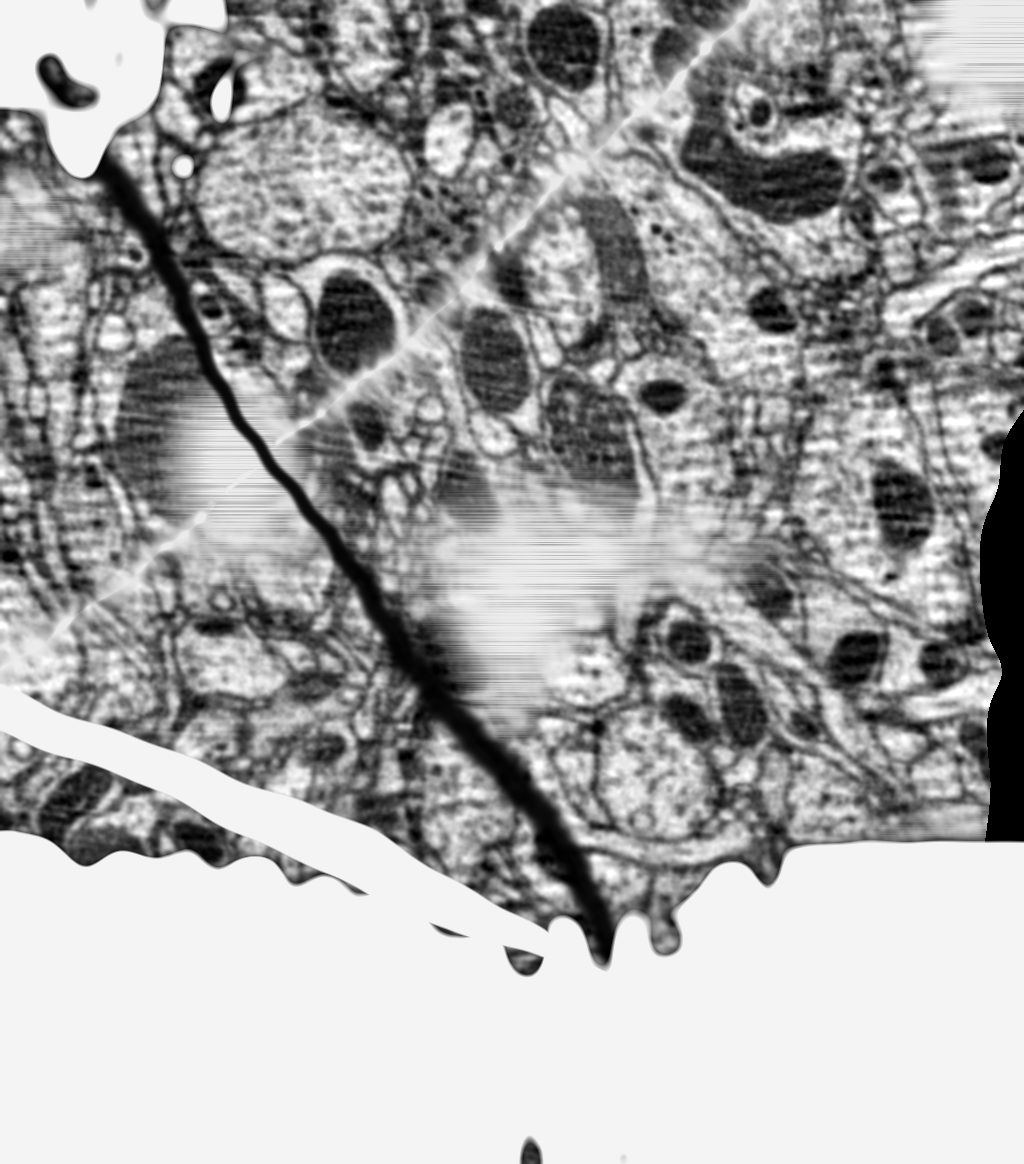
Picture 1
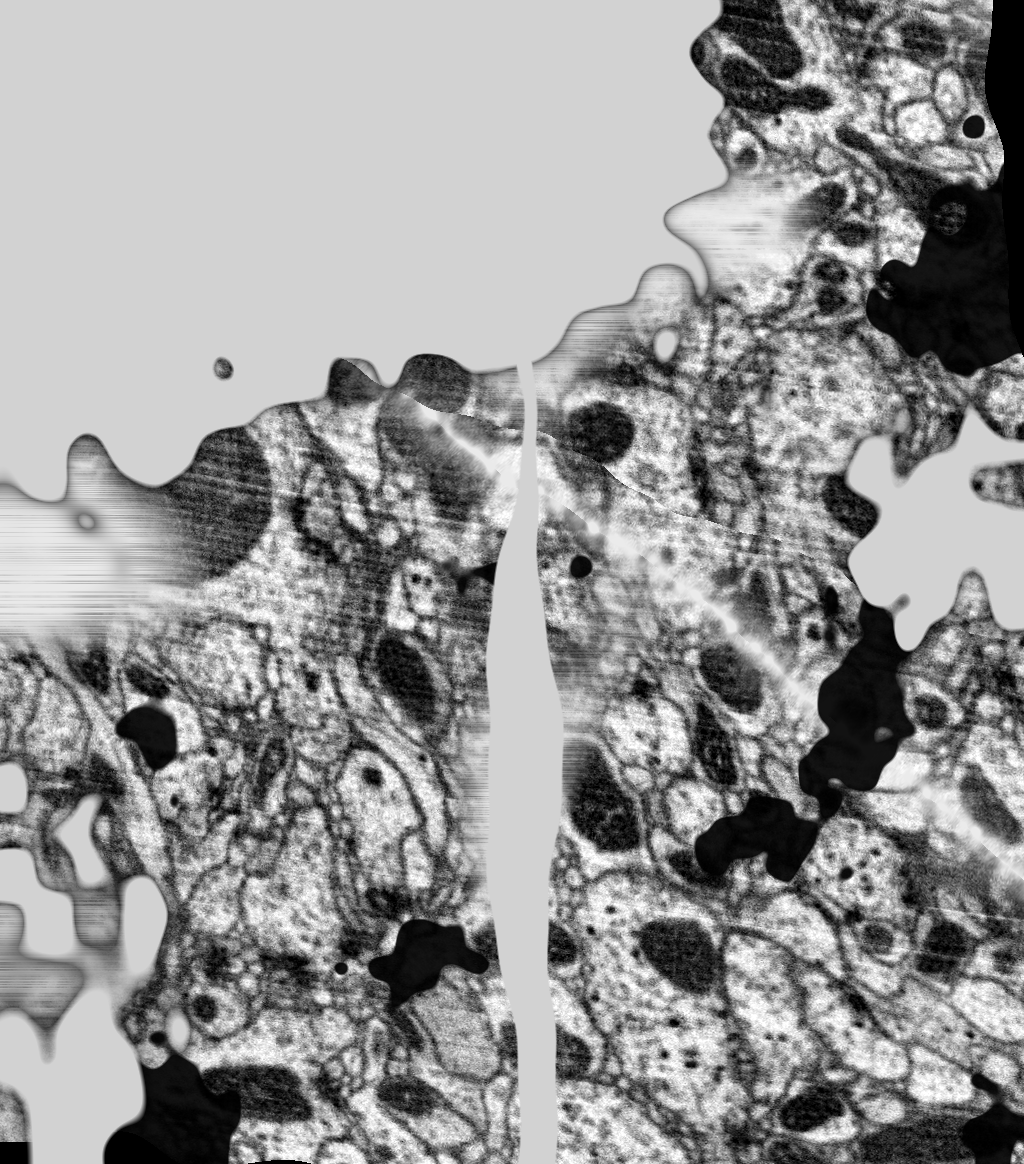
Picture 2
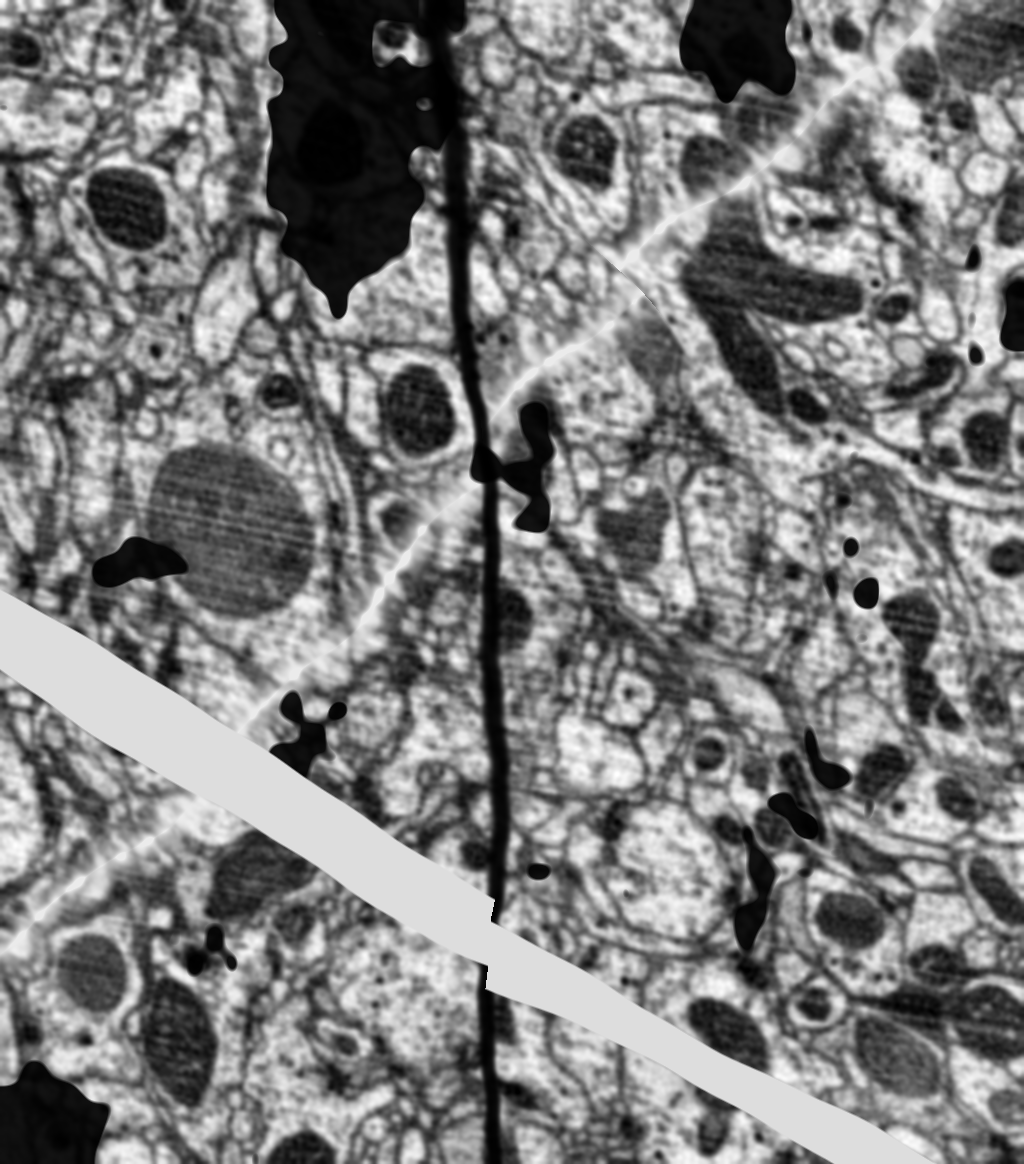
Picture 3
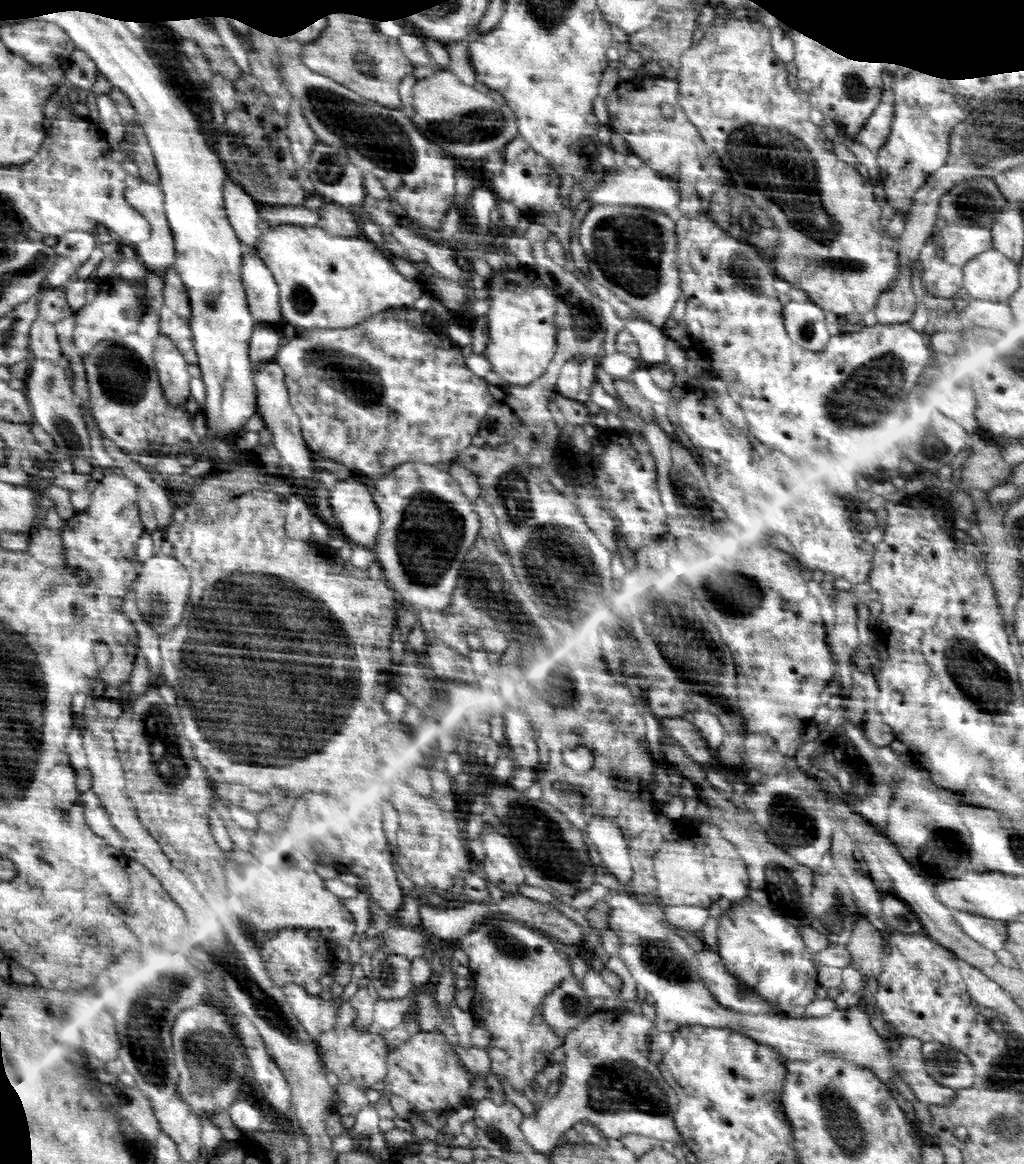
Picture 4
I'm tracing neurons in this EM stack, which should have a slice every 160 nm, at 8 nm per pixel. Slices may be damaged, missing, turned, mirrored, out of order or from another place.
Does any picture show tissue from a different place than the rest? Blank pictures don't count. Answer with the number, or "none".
none

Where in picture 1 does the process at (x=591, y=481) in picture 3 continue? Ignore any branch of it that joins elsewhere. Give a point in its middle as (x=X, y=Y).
(x=551, y=355)

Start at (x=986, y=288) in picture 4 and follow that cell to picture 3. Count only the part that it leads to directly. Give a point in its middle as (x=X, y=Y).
(x=985, y=175)

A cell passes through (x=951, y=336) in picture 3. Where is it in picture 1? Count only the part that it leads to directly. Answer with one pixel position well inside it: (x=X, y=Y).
(x=885, y=179)

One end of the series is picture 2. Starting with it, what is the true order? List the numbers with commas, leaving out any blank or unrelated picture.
2, 4, 1, 3

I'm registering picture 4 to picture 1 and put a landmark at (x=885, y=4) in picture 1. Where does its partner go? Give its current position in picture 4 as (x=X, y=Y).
(x=935, y=213)

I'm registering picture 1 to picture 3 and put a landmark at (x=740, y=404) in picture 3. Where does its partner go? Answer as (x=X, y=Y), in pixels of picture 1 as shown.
(x=724, y=310)

